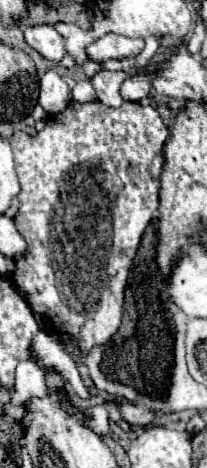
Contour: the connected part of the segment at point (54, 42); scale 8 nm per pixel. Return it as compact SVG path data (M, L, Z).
M41 24L41 26L27 26L23 30L25 42L35 48L41 56L45 56L47 60L59 62L65 54L65 44L63 38L57 34L57 30L49 24Z

